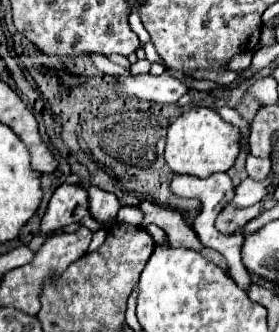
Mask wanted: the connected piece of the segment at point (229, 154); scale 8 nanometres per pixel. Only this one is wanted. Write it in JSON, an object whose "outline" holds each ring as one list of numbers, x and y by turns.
{"outline":[[190,107,168,127,166,135,166,163,174,173,188,173,200,179,218,173,214,169,230,169,240,153,240,131,232,123,224,121,218,111,208,107]]}

